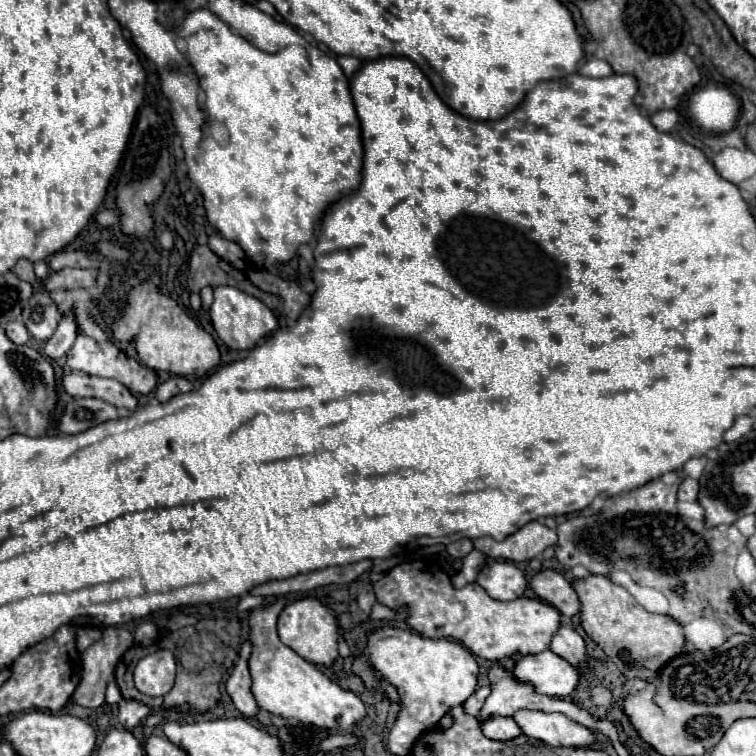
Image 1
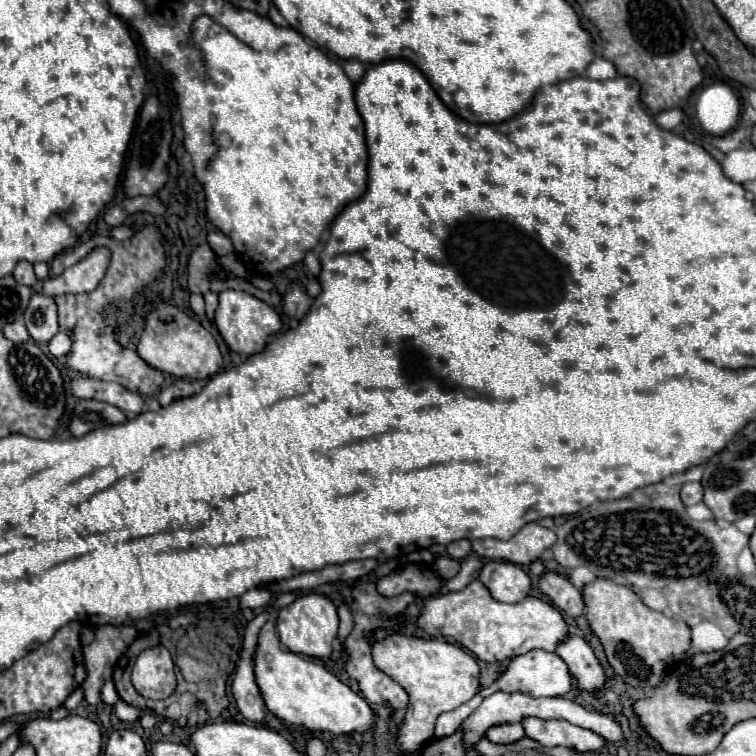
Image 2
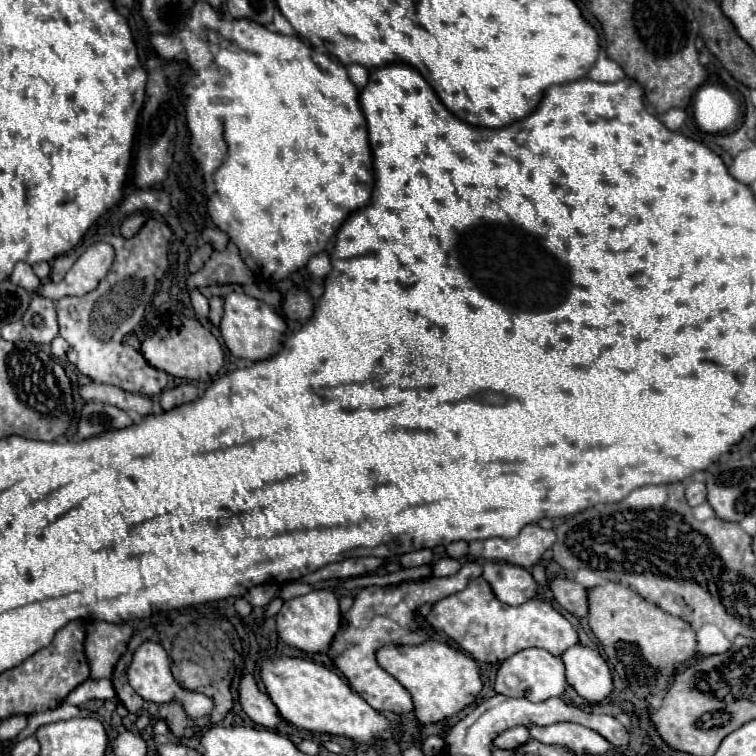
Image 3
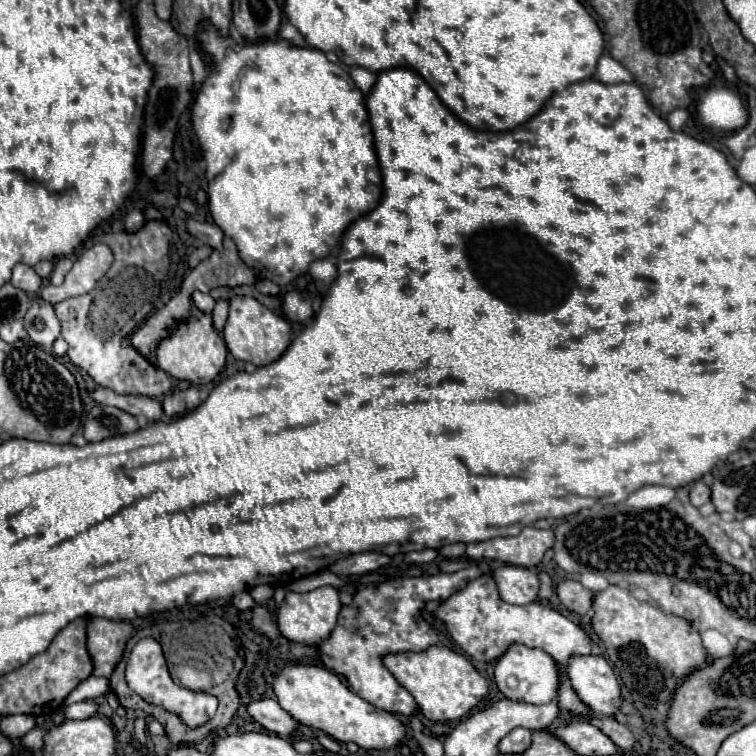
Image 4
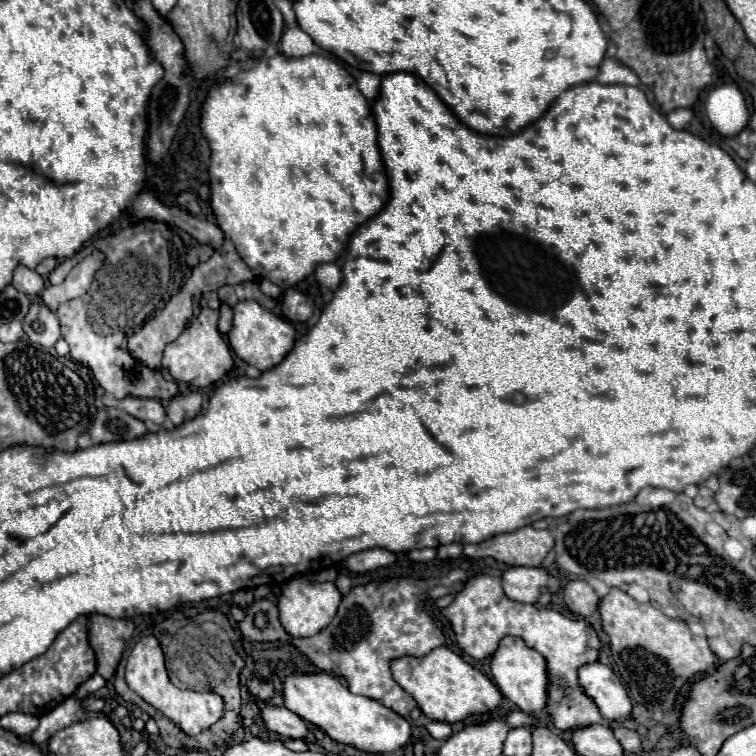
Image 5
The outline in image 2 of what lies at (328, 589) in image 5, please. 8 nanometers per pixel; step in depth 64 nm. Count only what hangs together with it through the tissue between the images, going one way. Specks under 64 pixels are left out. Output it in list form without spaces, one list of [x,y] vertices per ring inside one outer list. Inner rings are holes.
[[[304,594],[278,612],[280,642],[296,654],[314,656],[314,658],[328,658],[332,654],[332,642],[336,640],[336,634],[338,634],[336,606],[320,594]]]

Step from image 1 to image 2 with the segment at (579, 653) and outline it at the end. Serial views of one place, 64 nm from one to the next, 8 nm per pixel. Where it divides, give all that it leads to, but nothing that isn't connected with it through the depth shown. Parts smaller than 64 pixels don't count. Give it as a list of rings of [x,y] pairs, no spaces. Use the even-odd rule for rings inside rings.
[[[568,634],[562,642],[558,642],[556,654],[568,664],[582,690],[592,692],[604,688],[604,668],[584,638]]]

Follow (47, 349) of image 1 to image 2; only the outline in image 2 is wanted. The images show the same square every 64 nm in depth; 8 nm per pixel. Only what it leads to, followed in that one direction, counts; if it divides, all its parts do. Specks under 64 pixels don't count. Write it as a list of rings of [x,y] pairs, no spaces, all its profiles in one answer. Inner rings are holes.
[[[60,330],[60,332],[48,342],[48,350],[50,350],[50,354],[52,354],[54,358],[66,356],[66,354],[70,352],[70,348],[72,348],[72,338],[70,338],[70,334],[64,332],[64,330]]]

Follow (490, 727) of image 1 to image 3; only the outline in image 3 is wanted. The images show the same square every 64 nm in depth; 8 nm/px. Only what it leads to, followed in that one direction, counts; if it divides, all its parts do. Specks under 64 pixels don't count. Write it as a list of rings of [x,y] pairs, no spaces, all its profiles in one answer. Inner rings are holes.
[[[514,726],[514,728],[504,730],[502,734],[498,734],[492,744],[498,746],[498,748],[512,750],[512,748],[524,744],[528,738],[530,738],[530,736],[528,736],[528,728],[526,728],[526,726]]]

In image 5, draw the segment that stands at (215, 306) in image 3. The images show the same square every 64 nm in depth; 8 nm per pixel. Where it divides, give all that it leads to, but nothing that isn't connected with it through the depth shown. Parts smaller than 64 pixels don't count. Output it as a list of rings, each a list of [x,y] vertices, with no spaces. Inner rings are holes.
[[[220,304],[220,320],[218,320],[218,330],[226,334],[232,326],[232,310],[228,304]]]

